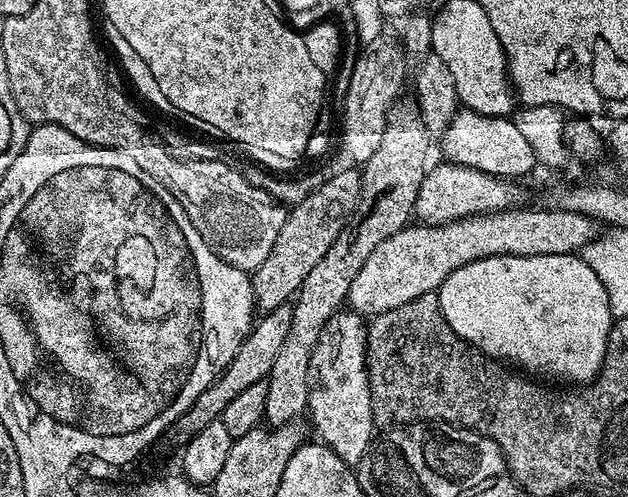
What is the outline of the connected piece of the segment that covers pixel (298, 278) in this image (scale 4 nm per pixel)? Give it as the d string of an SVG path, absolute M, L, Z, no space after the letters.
M356 167L348 168L352 169L344 169L341 173L334 174L333 177L325 176L319 187L310 195L306 195L306 199L302 199L302 203L288 209L286 223L282 223L282 231L278 231L278 239L274 239L274 247L270 247L270 256L262 262L262 267L258 267L251 274L254 299L257 310L261 314L274 311L274 307L289 304L294 295L299 294L306 275L310 275L311 269L318 267L318 263L322 263L322 255L326 255L326 251L330 251L334 239L338 239L342 227L346 227L346 223L351 219L360 194L361 170Z

